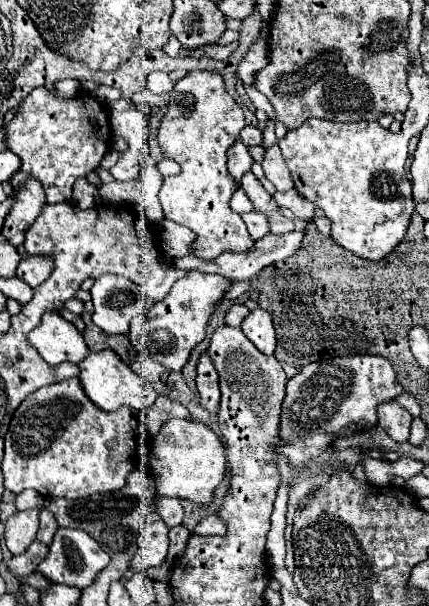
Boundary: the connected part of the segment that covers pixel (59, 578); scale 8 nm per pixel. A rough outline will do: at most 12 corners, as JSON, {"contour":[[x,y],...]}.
{"contour":[[58,529],[36,567],[46,579],[84,589],[110,563],[96,539]]}

